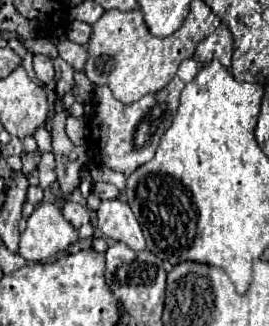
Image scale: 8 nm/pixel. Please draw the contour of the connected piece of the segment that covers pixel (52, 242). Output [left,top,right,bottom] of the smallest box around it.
[19,203,79,261]

